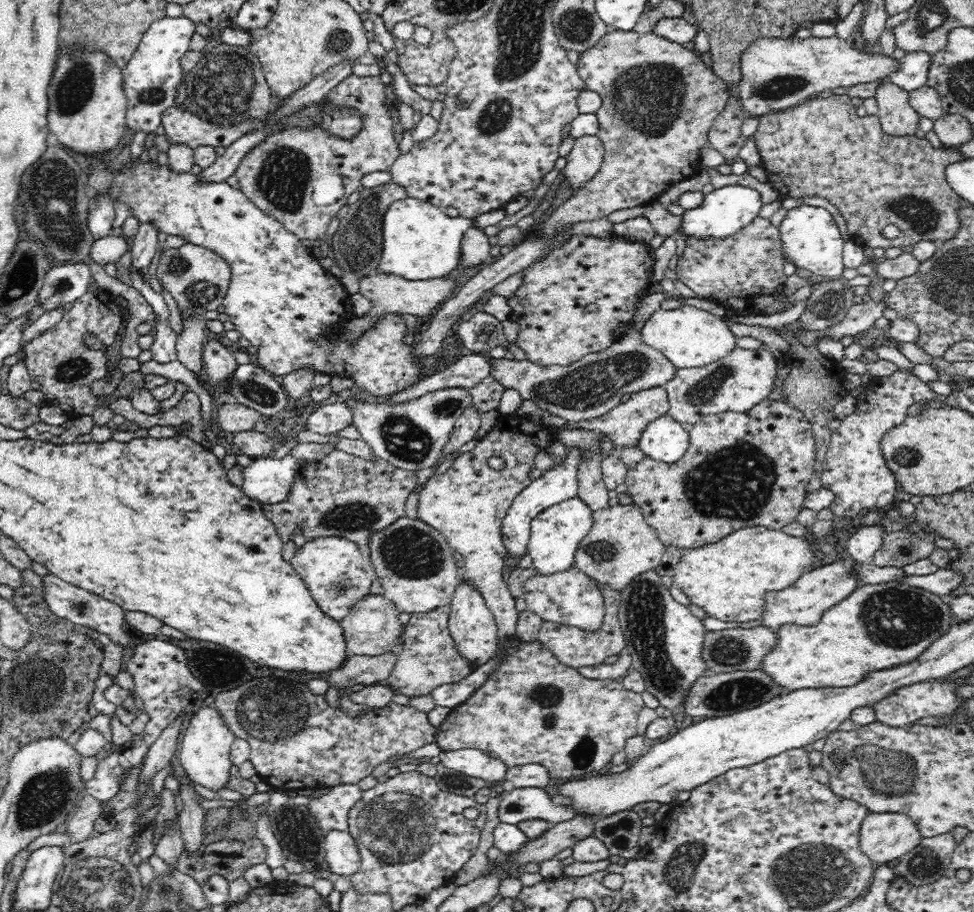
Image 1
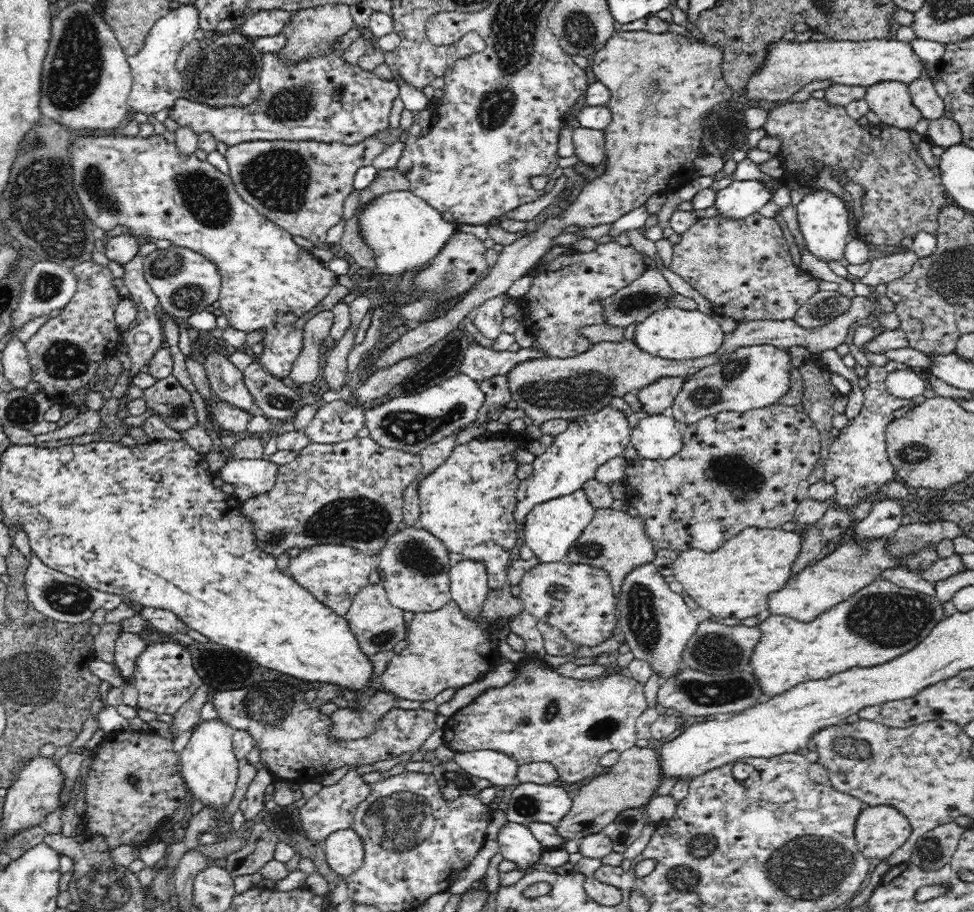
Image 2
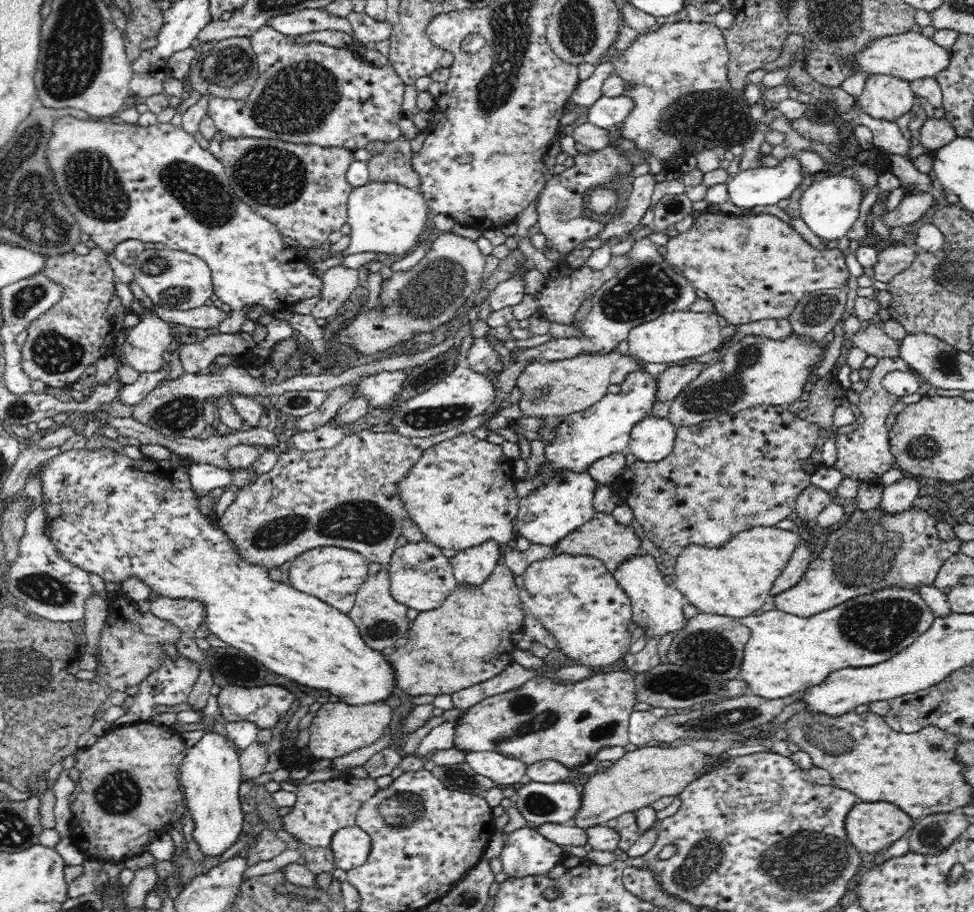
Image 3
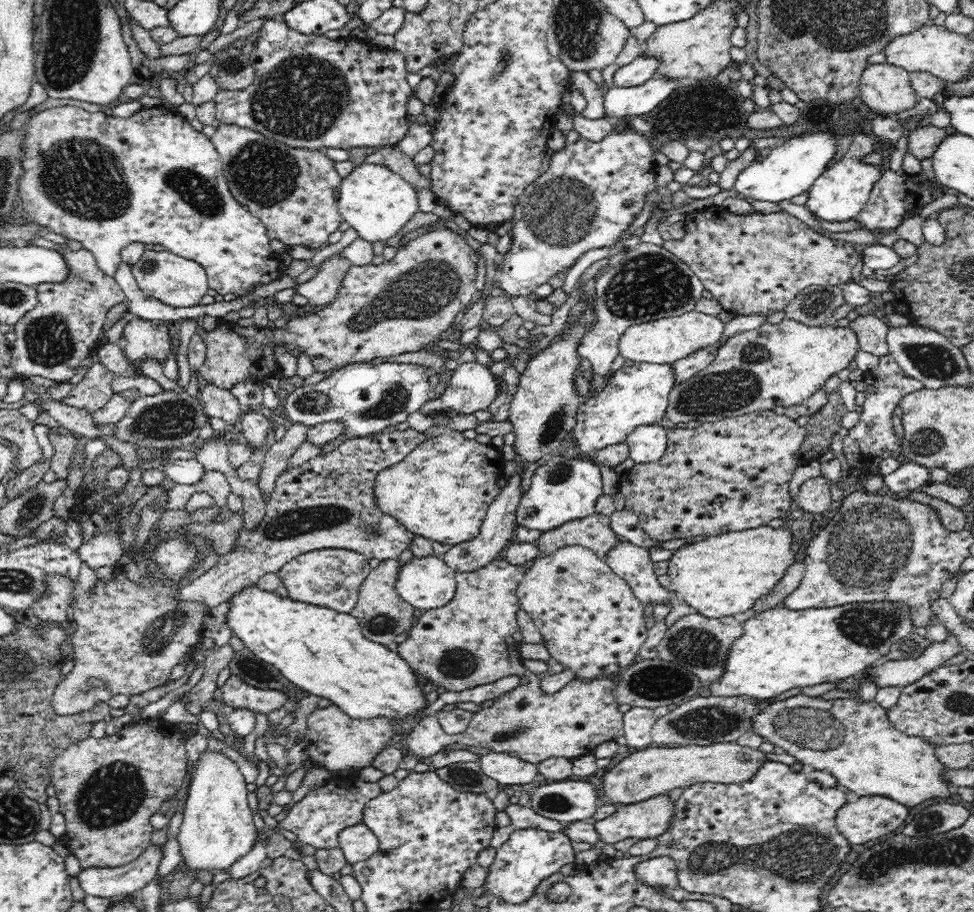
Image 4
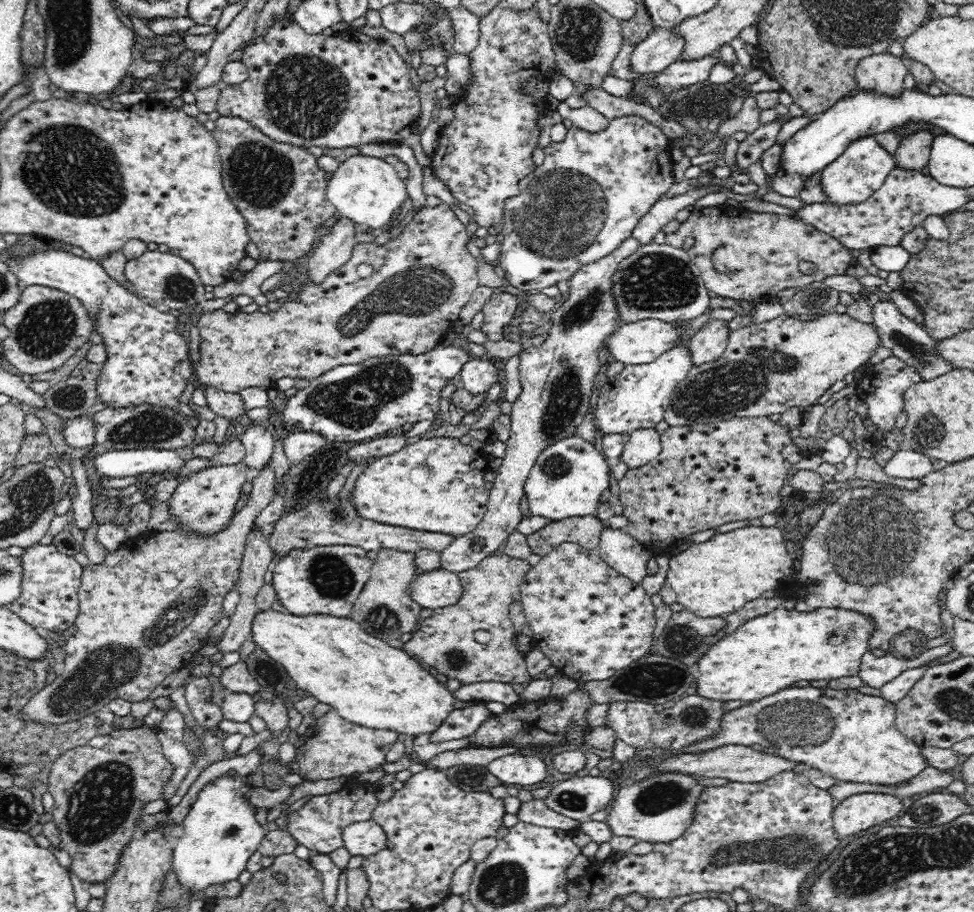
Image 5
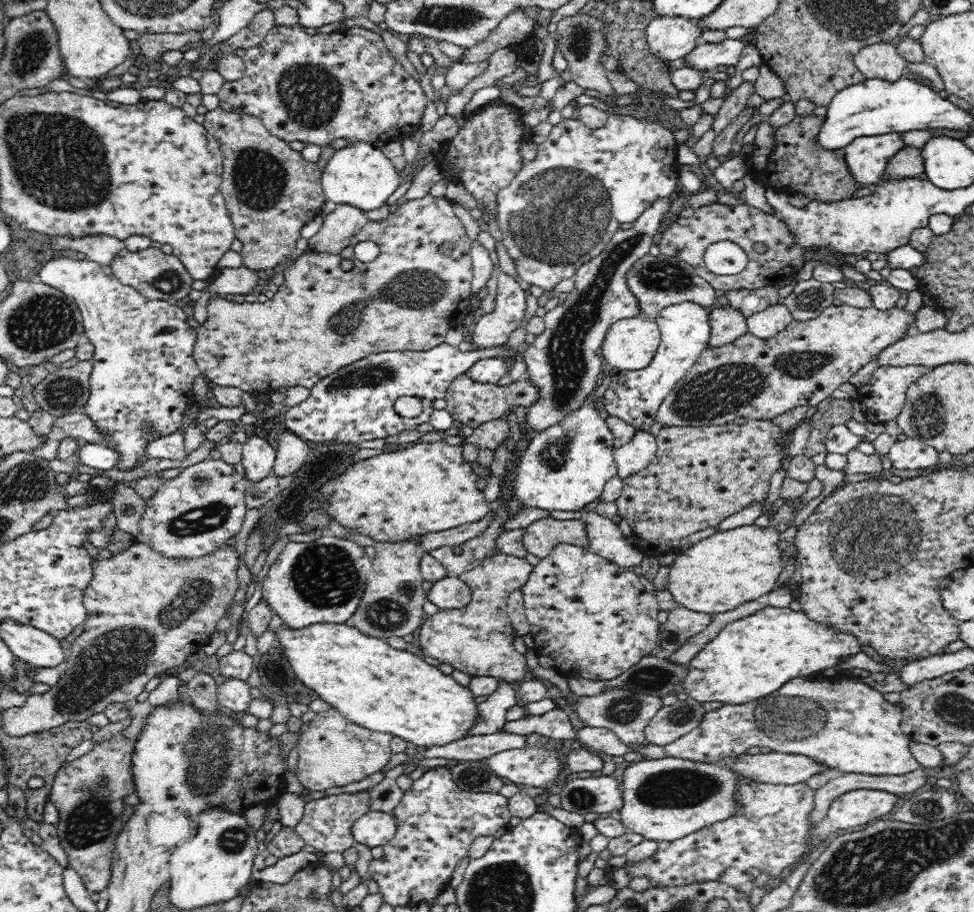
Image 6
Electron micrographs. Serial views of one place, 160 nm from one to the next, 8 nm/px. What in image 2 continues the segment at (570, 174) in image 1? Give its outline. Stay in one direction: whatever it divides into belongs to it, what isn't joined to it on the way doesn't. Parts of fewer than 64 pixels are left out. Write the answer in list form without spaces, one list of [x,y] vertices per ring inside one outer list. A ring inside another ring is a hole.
[[[580,127],[573,131],[572,144],[578,161],[591,168],[600,165],[604,160],[604,142],[606,141],[603,132]]]

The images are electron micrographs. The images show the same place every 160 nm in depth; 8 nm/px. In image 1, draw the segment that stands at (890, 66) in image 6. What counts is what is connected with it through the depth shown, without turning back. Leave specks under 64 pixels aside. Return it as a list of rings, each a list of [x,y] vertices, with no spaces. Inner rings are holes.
[[[883,83],[876,90],[879,125],[886,136],[910,136],[919,129],[920,115],[909,103],[909,92],[894,83]]]

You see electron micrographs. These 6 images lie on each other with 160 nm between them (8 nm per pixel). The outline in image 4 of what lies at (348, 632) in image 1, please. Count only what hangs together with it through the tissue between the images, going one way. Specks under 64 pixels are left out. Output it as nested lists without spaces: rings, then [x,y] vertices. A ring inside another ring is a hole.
[[[396,559],[382,561],[372,569],[360,585],[356,607],[349,613],[359,620],[363,635],[370,641],[388,645],[414,623],[414,608],[396,593],[395,584],[400,570]]]

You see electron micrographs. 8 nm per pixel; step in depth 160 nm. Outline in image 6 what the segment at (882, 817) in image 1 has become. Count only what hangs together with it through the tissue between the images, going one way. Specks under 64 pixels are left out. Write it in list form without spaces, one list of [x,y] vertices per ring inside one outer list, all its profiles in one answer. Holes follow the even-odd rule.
[[[851,790],[832,801],[827,815],[836,830],[850,830],[888,814],[897,799],[882,790]]]

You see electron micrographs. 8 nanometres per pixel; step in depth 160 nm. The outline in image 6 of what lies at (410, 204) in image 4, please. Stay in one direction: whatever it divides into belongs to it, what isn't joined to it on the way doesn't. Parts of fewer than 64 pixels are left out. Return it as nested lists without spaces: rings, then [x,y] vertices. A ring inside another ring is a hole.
[[[354,141],[351,147],[337,150],[324,168],[321,187],[325,198],[337,205],[354,206],[365,213],[384,206],[402,182],[394,165],[384,155],[380,145]]]

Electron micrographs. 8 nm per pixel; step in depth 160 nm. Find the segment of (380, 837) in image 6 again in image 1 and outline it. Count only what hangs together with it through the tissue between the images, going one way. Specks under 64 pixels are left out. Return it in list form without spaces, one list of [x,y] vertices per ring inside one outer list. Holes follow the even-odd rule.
[[[327,831],[323,845],[325,861],[334,874],[350,877],[360,868],[361,856],[353,836],[348,831]]]

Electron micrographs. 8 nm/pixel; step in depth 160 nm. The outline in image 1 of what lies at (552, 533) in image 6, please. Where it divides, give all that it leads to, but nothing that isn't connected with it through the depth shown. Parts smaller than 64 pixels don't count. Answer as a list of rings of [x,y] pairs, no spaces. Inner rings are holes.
[[[634,502],[626,505],[619,503],[593,514],[592,529],[575,554],[575,567],[595,581],[621,591],[639,574],[654,571],[666,548],[658,532],[644,519],[640,507]]]

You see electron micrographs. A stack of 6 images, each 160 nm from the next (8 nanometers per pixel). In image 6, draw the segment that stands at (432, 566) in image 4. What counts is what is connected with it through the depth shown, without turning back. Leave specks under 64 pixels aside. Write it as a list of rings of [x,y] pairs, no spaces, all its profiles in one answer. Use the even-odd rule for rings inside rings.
[[[444,576],[432,582],[426,597],[427,601],[436,605],[439,610],[458,610],[471,600],[468,585],[458,577],[452,576]]]

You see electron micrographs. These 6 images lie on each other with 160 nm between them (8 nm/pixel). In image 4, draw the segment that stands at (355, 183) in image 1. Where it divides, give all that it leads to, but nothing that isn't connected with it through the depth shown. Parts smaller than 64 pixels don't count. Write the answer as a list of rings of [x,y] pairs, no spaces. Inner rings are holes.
[[[221,124],[211,141],[222,159],[225,179],[234,198],[264,223],[270,238],[282,240],[288,247],[300,244],[316,251],[328,244],[328,236],[345,221],[337,207],[343,177],[338,174],[335,162],[326,155],[326,151],[283,145],[258,132],[228,124]]]

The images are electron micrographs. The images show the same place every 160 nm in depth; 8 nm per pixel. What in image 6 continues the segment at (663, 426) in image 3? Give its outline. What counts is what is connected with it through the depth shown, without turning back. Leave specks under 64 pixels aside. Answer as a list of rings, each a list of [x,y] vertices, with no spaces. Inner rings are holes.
[[[637,430],[630,442],[613,451],[617,476],[624,479],[649,466],[657,451],[657,440],[649,431]]]

